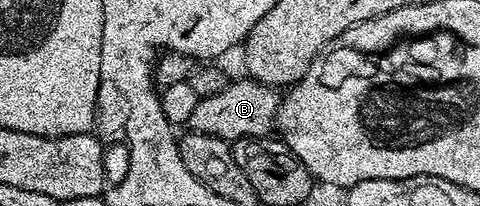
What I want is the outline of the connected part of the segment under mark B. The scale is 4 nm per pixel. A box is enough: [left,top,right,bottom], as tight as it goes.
[187,80,281,143]

